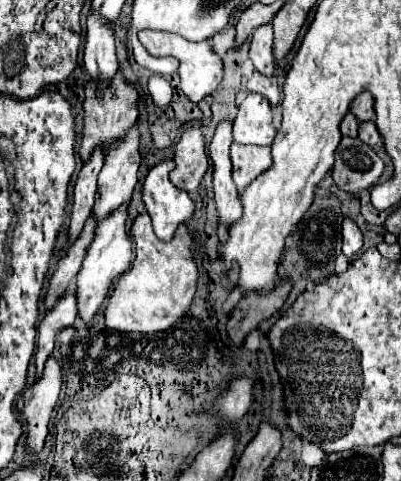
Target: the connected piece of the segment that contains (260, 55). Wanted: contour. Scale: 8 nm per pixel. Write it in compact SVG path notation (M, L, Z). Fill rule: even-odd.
M271 24L259 26L251 38L251 48L249 48L249 58L255 66L265 76L271 76L275 70L275 60L273 60L273 28Z

